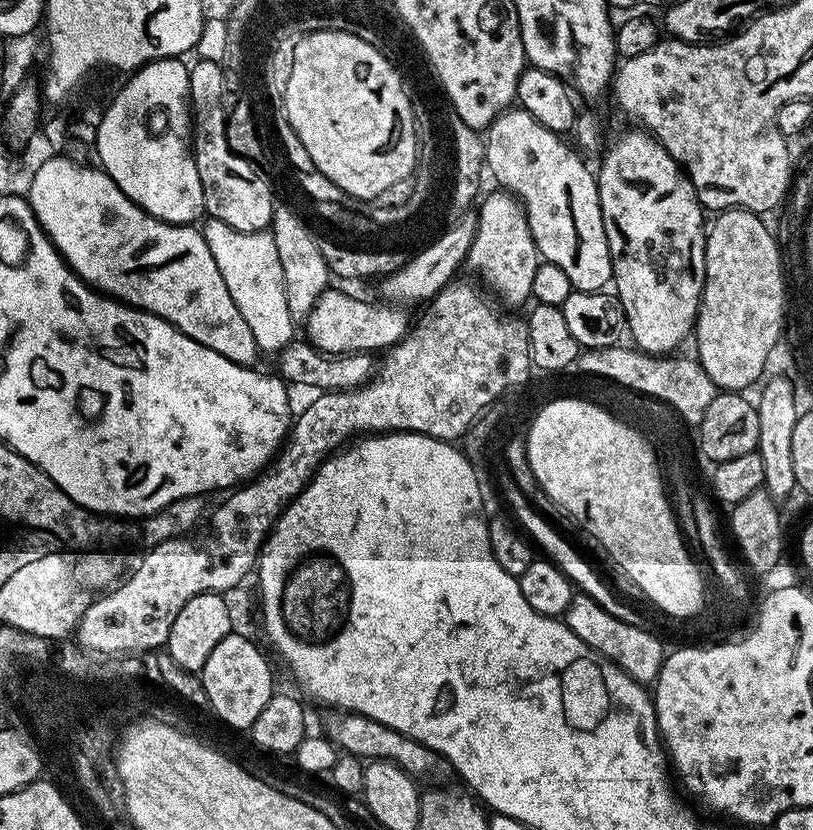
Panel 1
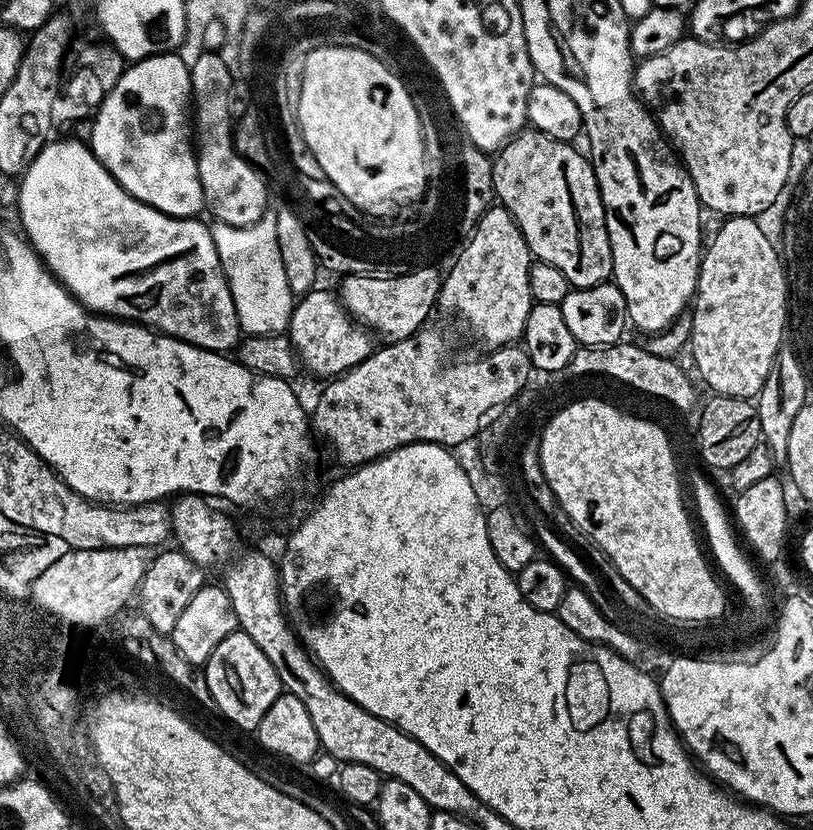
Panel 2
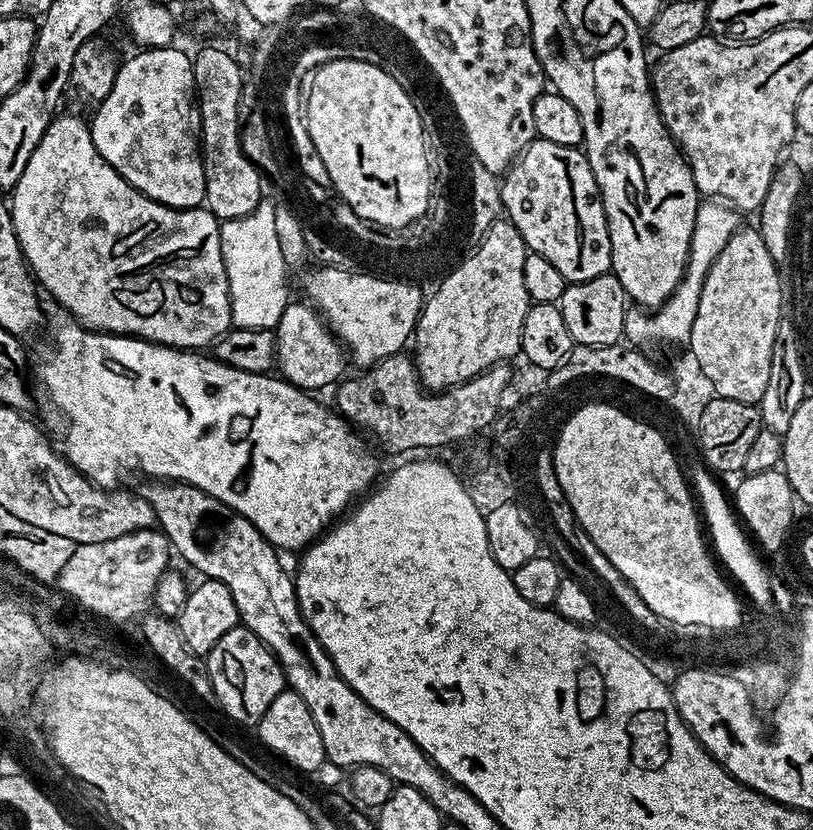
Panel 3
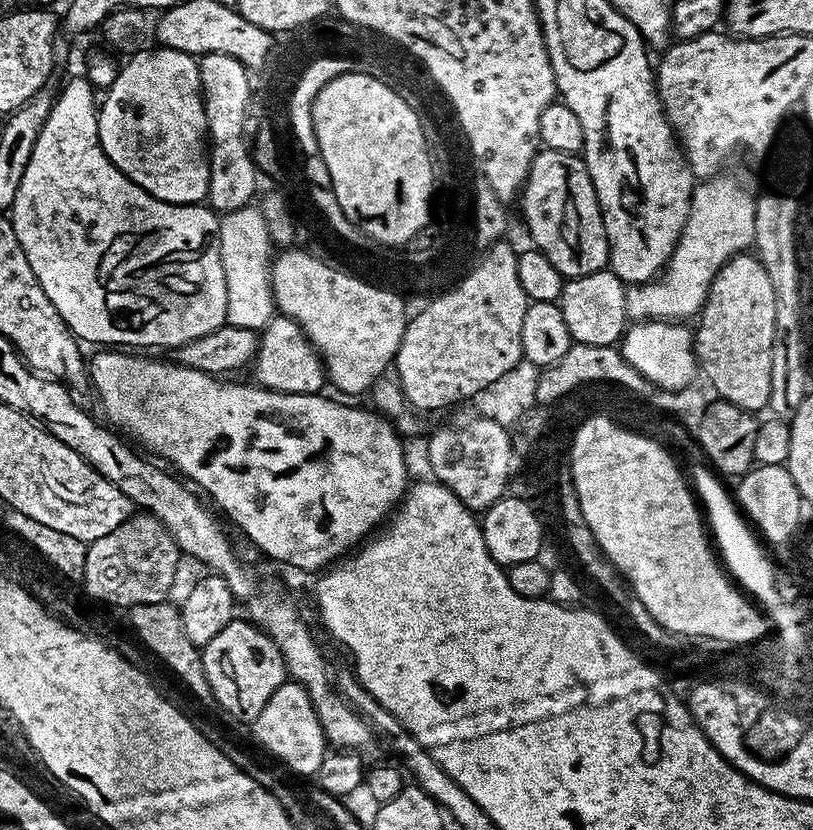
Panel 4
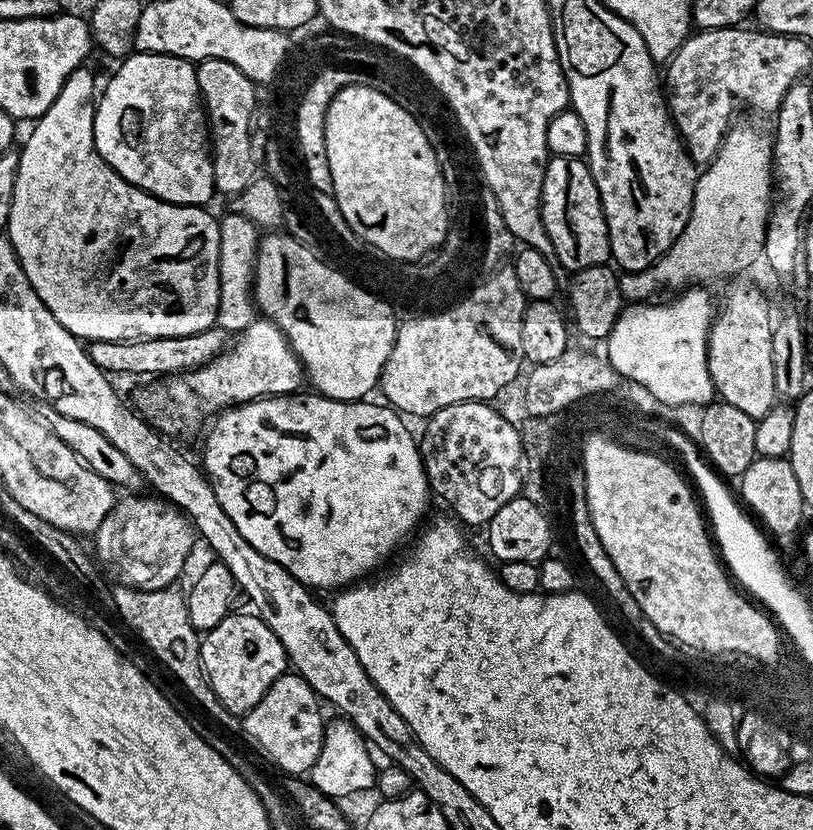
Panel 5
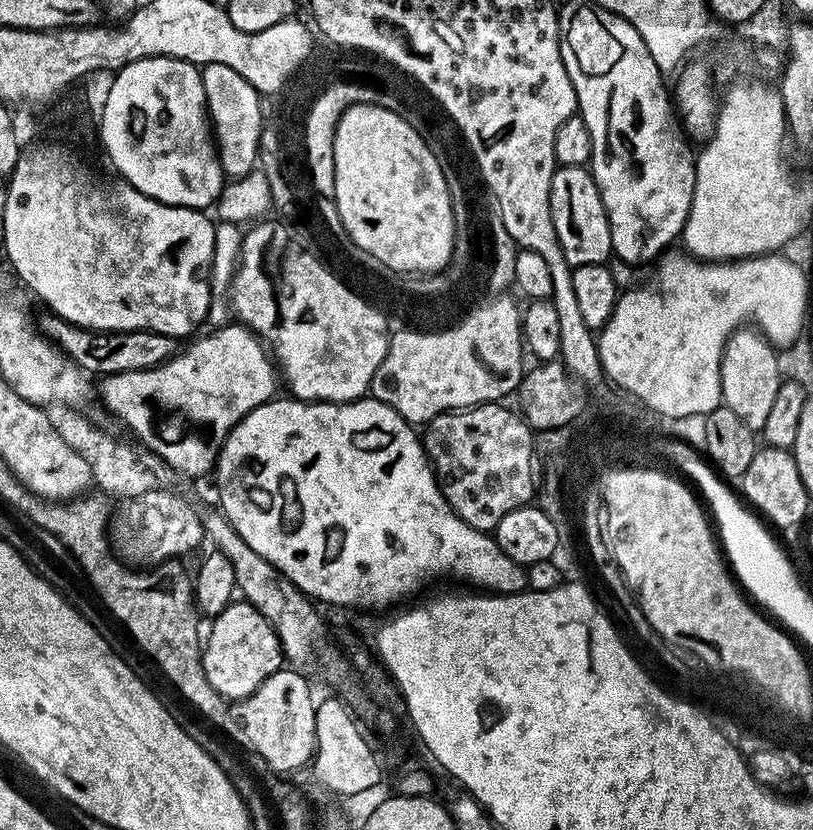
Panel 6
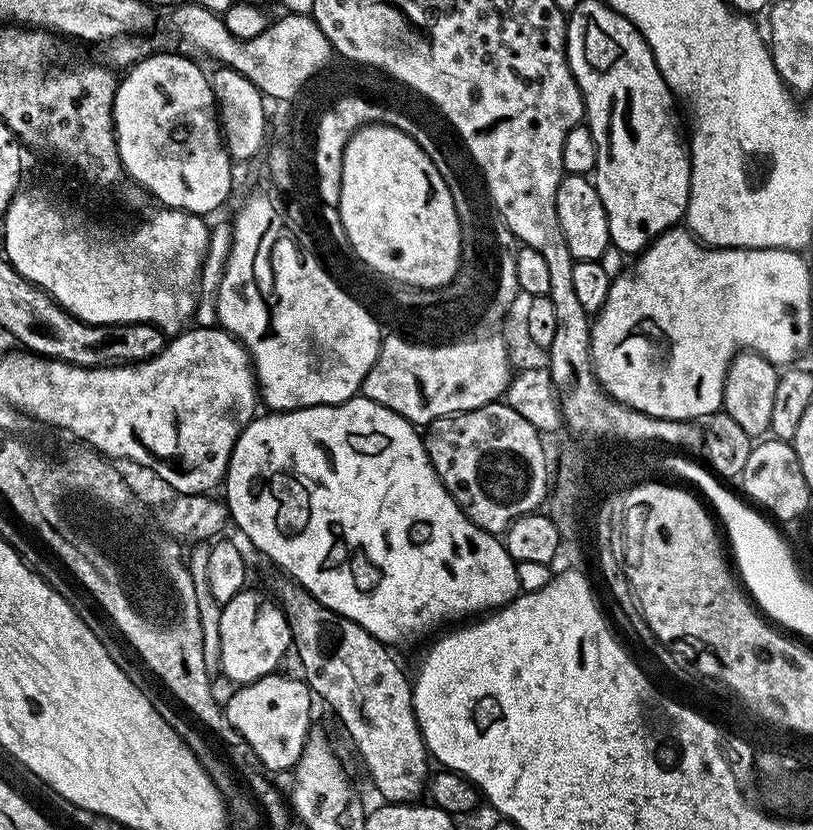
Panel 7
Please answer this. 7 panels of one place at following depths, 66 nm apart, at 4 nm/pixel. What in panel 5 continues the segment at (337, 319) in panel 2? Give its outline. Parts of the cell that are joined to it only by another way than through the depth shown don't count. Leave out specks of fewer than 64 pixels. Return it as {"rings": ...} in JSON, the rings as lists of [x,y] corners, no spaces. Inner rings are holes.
{"rings":[[[257,318],[250,326],[246,326],[239,332],[227,350],[214,357],[206,366],[193,372],[156,378],[145,383],[148,385],[137,394],[134,407],[157,432],[176,438],[179,432],[198,431],[207,412],[219,414],[225,408],[234,408],[237,404],[248,404],[252,400],[263,400],[265,396],[290,396],[301,391],[300,383],[303,385],[305,380],[304,365],[294,354],[282,330],[278,330],[278,326],[272,320]]]}

